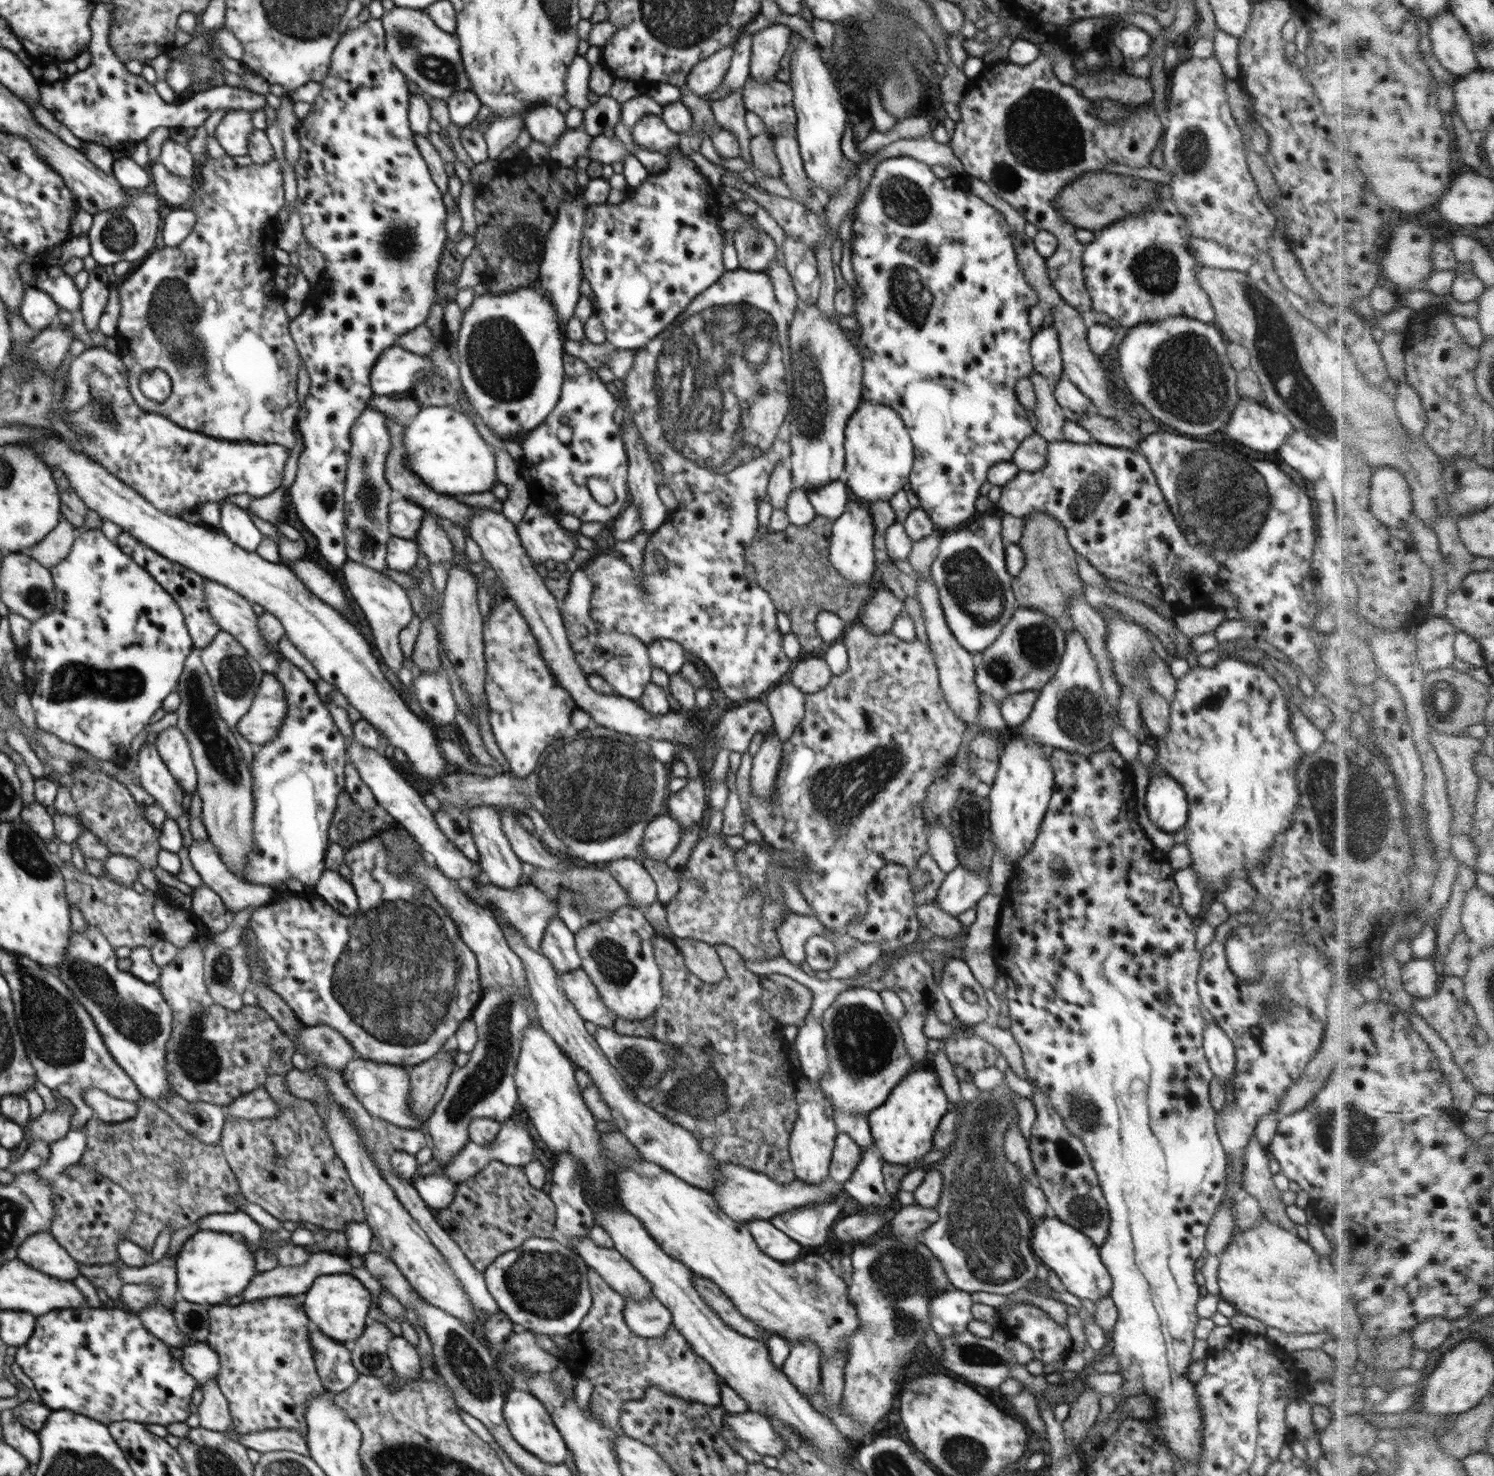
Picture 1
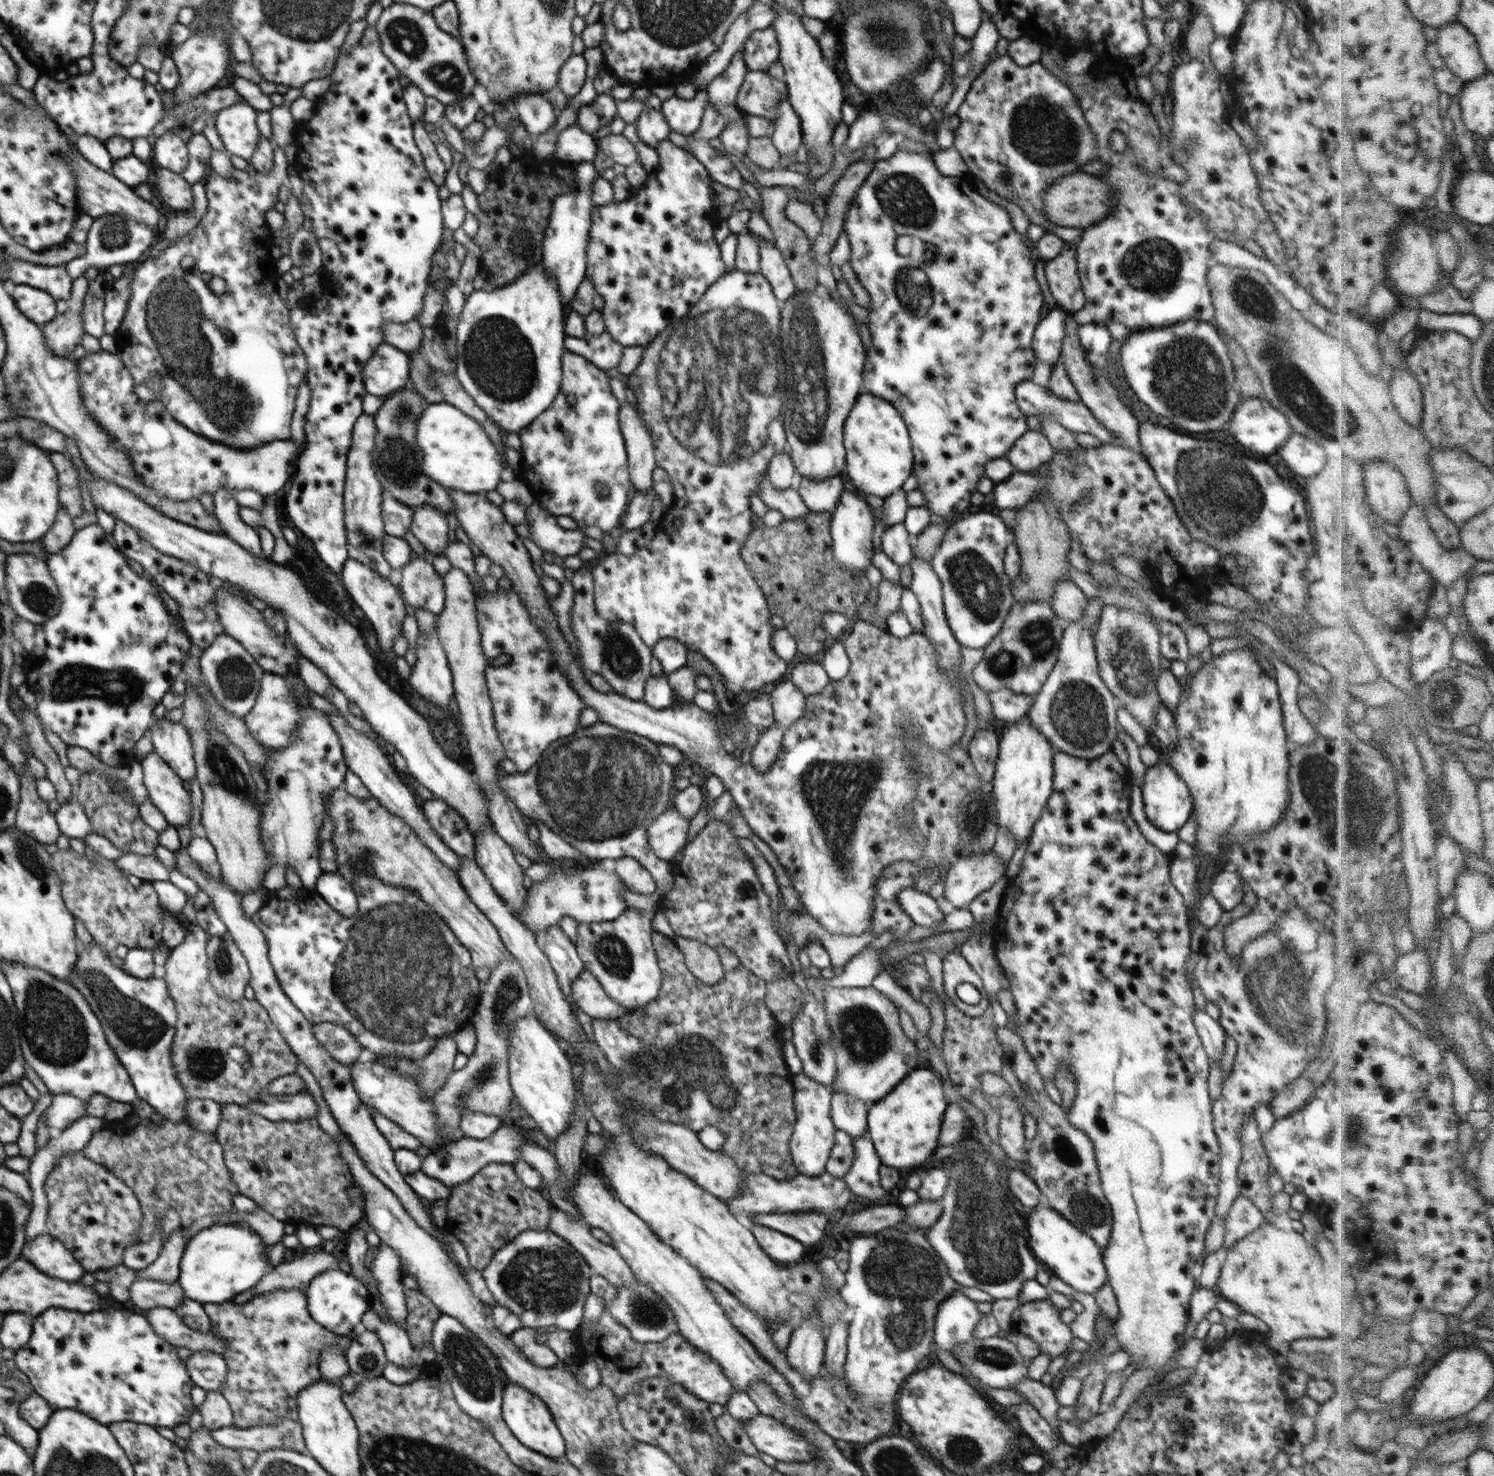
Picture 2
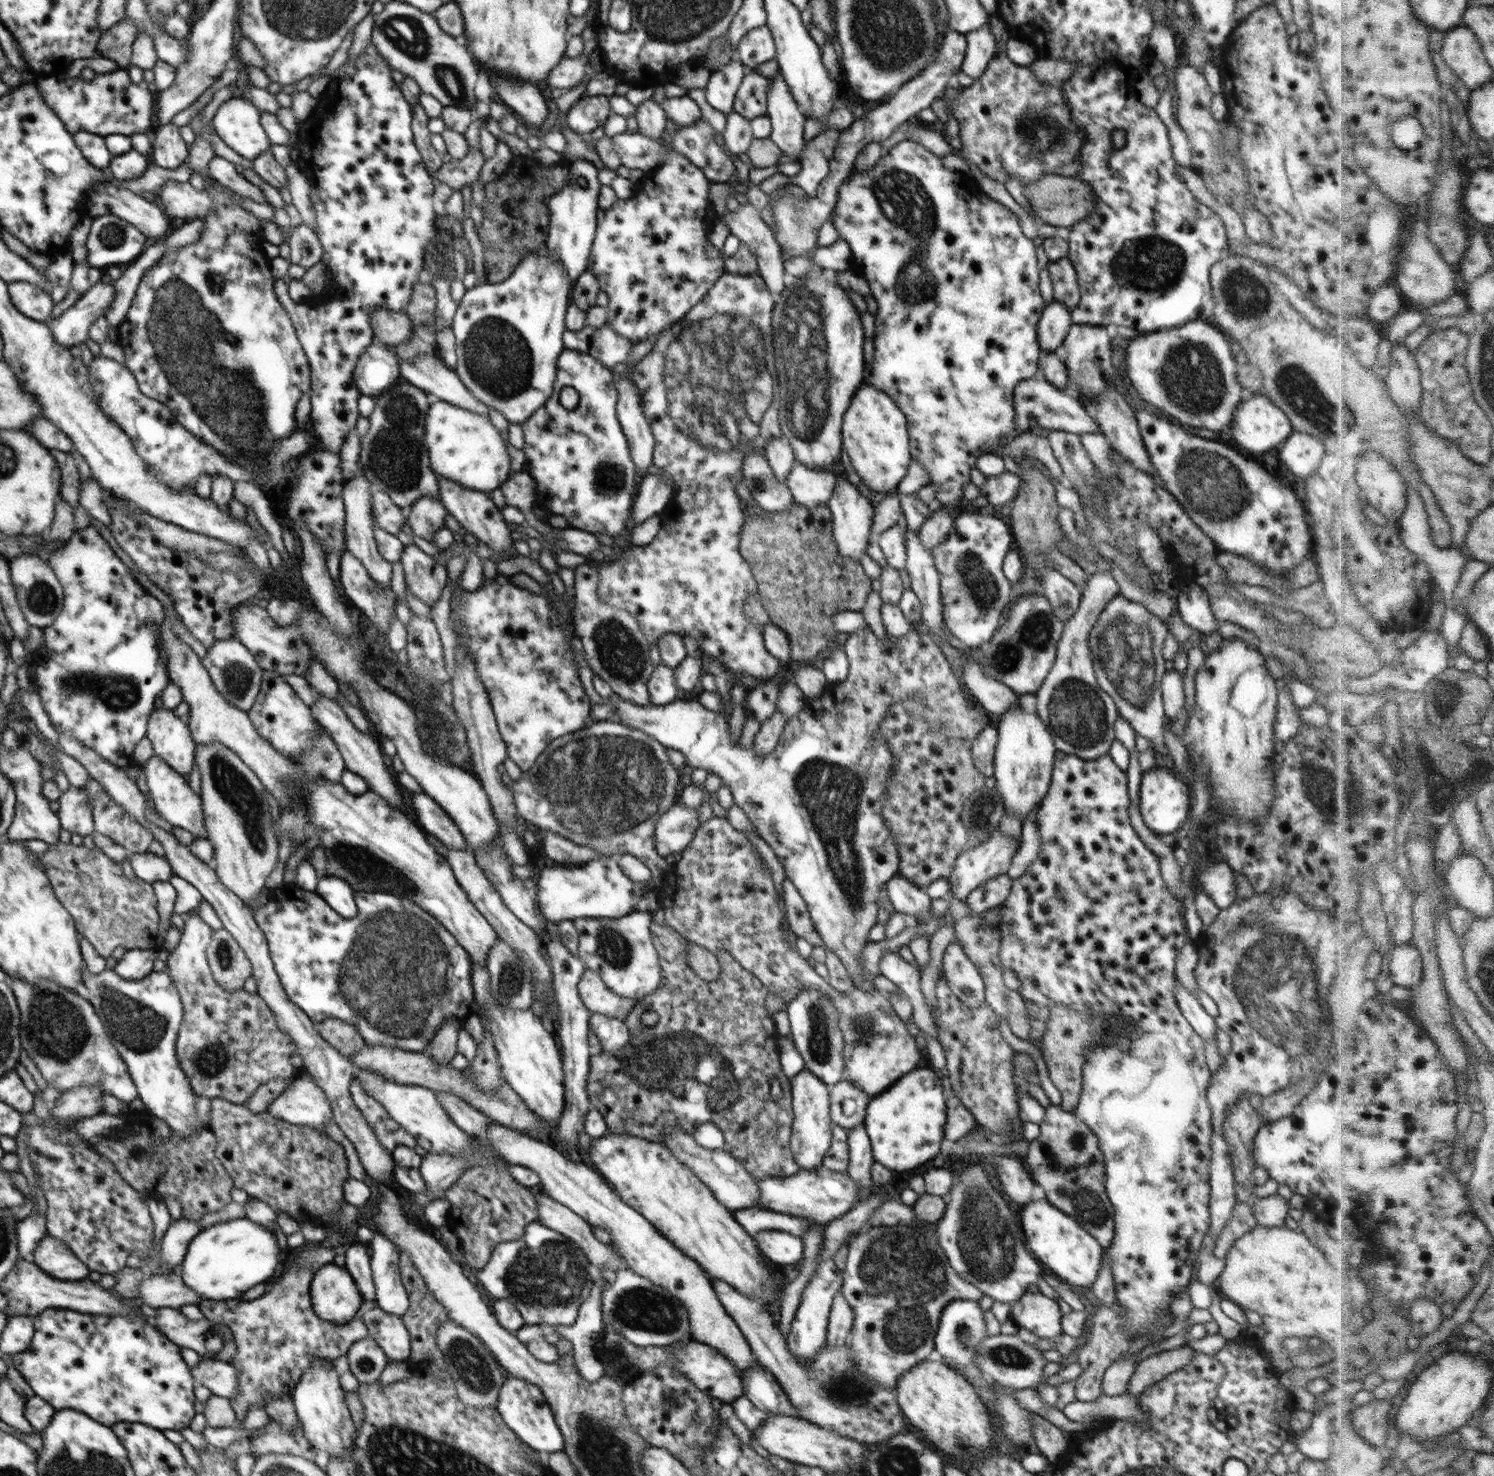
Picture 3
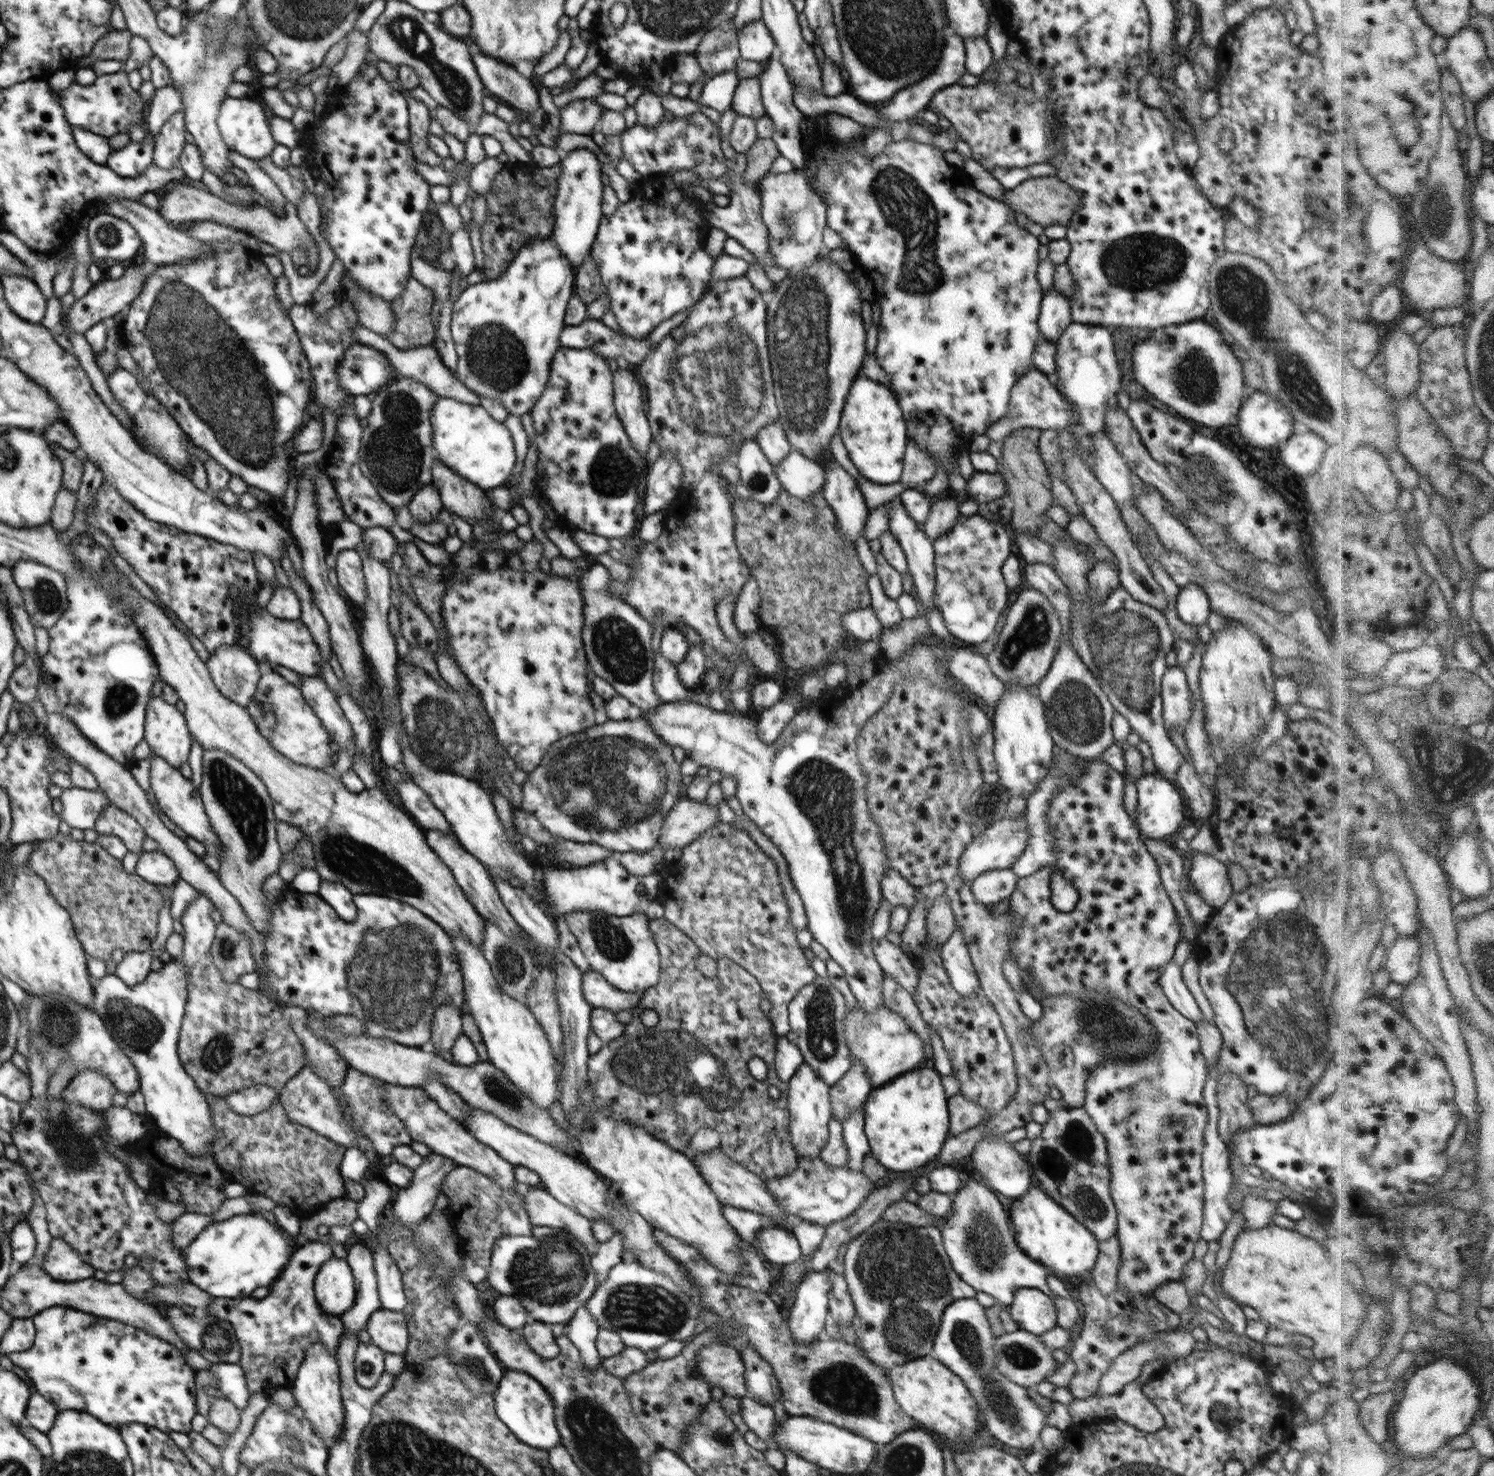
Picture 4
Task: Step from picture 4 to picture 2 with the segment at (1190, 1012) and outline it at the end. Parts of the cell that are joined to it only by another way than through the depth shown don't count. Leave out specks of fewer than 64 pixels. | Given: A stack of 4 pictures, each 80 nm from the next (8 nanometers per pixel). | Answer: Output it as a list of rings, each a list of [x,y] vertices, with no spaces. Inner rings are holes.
[[[1196,1006],[1193,1021],[1208,1059],[1212,1060],[1212,1063],[1220,1064],[1220,1059],[1224,1055],[1225,1030],[1217,1020],[1212,1019],[1210,1015],[1205,1011],[1200,1011]]]

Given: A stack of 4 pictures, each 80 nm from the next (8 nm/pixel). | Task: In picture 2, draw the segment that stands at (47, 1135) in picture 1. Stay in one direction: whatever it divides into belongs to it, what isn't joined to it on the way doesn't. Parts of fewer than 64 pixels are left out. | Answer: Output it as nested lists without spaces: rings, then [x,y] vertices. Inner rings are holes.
[[[53,1093],[52,1095],[52,1104],[44,1113],[46,1126],[63,1131],[76,1120],[88,1114],[88,1111],[86,1111],[88,1101],[76,1099],[76,1096],[68,1093]]]

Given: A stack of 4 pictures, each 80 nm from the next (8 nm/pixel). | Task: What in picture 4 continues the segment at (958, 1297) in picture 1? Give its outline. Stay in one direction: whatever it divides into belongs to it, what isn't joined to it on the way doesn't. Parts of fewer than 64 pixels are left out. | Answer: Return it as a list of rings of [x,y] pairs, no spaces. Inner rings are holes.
[[[975,1298],[955,1300],[943,1312],[940,1328],[934,1337],[933,1349],[936,1358],[945,1367],[956,1373],[966,1384],[971,1395],[976,1399],[979,1418],[990,1430],[992,1436],[1000,1442],[1014,1448],[1034,1448],[1040,1444],[1040,1431],[1046,1424],[1051,1424],[1061,1431],[1074,1423],[1067,1405],[1054,1404],[1056,1412],[1046,1415],[1038,1405],[1028,1397],[1028,1388],[1024,1388],[996,1370],[990,1321],[985,1308]]]

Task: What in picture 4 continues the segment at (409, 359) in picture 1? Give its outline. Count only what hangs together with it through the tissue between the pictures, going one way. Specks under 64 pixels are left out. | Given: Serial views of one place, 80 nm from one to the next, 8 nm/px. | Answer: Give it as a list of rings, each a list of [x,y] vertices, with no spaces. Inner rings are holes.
[[[357,343],[344,353],[344,359],[342,359],[340,363],[336,363],[339,385],[354,397],[358,395],[371,397],[378,392],[381,387],[395,380],[390,364],[387,356],[383,352],[371,346]]]

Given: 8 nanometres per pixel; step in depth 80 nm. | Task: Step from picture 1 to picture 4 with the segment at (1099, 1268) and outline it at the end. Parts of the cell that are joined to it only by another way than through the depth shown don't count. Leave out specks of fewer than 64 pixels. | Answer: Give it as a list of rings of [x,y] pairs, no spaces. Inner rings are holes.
[[[1030,1186],[1027,1194],[1014,1199],[1012,1208],[1008,1210],[1015,1228],[1016,1242],[1024,1253],[1061,1278],[1090,1278],[1099,1255],[1097,1238],[1064,1207],[1052,1200],[1049,1194]]]

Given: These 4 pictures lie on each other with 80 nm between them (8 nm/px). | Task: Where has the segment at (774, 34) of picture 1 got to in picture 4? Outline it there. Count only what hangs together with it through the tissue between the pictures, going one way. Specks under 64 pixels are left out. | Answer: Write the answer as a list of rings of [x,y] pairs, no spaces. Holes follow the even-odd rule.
[[[762,19],[755,20],[739,28],[740,59],[752,61],[767,60],[775,49],[775,42]]]

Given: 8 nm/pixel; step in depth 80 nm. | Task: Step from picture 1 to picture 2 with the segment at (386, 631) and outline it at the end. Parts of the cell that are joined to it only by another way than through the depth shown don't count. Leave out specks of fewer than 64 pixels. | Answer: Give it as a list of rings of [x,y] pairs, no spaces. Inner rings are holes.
[[[352,558],[346,560],[341,573],[346,592],[374,627],[383,654],[390,662],[395,662],[397,655],[394,653],[394,639],[402,632],[402,623],[408,615],[396,586],[390,580],[384,580],[380,574],[372,572],[368,566],[364,566]]]

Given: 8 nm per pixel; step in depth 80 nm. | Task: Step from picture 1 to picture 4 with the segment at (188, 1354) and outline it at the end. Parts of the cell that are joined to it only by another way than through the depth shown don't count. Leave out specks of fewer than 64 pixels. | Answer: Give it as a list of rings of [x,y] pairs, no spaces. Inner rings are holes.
[[[213,1363],[209,1371],[217,1377],[220,1392],[230,1402],[233,1402],[240,1410],[248,1406],[248,1398],[251,1394],[247,1389],[244,1370],[239,1363]]]

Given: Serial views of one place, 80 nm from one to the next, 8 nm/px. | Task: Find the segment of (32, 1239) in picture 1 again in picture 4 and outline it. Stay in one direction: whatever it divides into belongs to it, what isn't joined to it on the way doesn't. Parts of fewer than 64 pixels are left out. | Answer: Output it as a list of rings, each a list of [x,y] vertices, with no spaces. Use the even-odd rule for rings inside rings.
[[[52,1239],[43,1256],[43,1268],[59,1281],[74,1282],[93,1276],[95,1268],[84,1261],[67,1241]]]

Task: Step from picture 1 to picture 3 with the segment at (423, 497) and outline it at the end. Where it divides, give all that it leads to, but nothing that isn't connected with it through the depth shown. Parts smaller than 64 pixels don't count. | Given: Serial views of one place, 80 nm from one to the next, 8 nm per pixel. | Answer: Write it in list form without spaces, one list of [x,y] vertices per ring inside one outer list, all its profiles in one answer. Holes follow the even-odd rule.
[[[401,380],[375,399],[367,436],[361,439],[359,464],[374,488],[386,491],[401,509],[412,506],[421,496],[440,500],[437,474],[430,466],[428,449],[423,441],[425,418],[433,397],[405,380]]]

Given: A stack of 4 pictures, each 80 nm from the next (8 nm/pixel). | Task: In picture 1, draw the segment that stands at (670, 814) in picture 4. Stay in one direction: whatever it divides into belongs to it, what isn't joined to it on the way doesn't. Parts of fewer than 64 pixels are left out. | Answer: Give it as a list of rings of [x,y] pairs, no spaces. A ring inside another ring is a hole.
[[[669,813],[656,817],[643,832],[645,856],[656,862],[665,861],[680,844],[682,834],[684,830],[681,830],[680,823]]]

